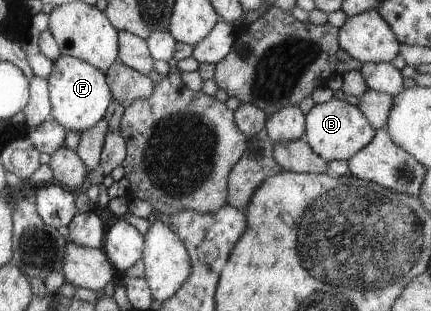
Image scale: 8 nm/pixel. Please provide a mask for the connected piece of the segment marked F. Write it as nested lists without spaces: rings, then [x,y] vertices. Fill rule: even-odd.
[[[61,55],[53,61],[53,68],[47,80],[52,110],[51,118],[68,131],[81,133],[83,130],[93,128],[101,118],[104,118],[113,99],[105,73],[88,62],[69,55]]]

